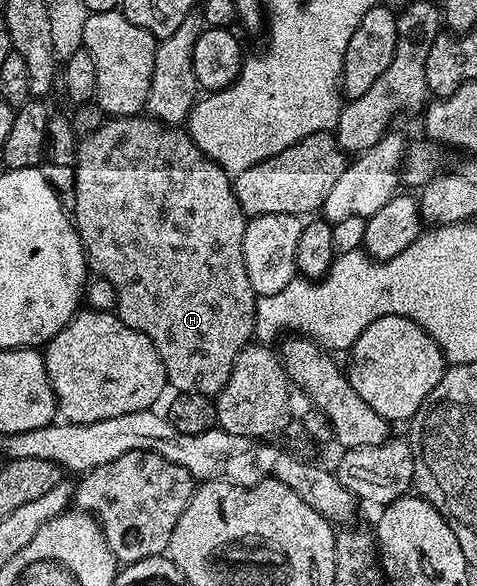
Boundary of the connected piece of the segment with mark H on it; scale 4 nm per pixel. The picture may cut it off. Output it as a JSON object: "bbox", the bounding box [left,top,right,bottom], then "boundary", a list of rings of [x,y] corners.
{"bbox":[73,116,255,396],"boundary":[[[132,116],[130,118],[112,117],[103,126],[86,135],[80,141],[79,151],[75,153],[75,205],[73,221],[79,238],[83,241],[83,252],[92,271],[107,278],[109,285],[115,289],[115,302],[119,305],[117,316],[129,328],[141,332],[157,348],[167,373],[167,381],[172,391],[181,394],[205,394],[218,396],[233,372],[233,364],[244,346],[252,341],[255,333],[255,299],[254,288],[249,284],[245,268],[243,241],[248,217],[243,213],[241,204],[234,194],[232,175],[222,170],[215,161],[201,152],[201,148],[191,138],[190,133],[183,134],[179,128],[155,121],[150,116]]]}

